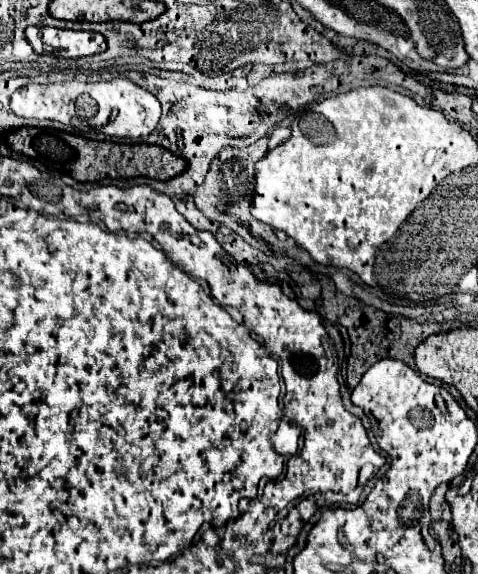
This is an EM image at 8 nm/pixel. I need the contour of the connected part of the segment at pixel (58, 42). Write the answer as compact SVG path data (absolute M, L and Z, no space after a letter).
M28 27L26 37L38 55L86 57L106 51L106 41L94 31L68 31L54 27Z

